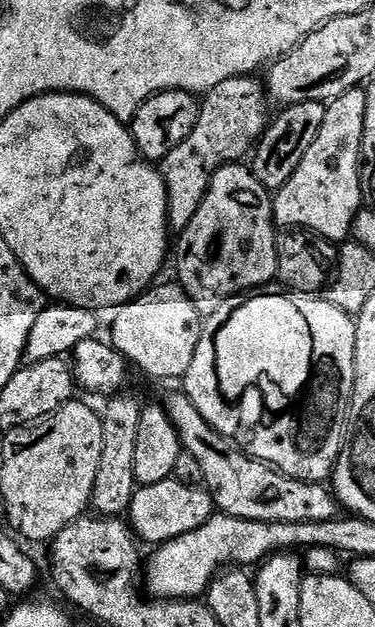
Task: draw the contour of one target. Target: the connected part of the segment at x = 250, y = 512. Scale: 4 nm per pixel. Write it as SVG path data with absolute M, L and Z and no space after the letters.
M184 393L170 394L164 401L166 414L172 420L172 424L178 433L178 439L182 441L182 449L196 458L200 464L202 482L205 489L210 491L210 498L215 507L221 513L228 516L236 516L240 520L260 520L261 522L283 522L284 524L296 522L333 522L339 517L340 507L334 491L329 485L321 482L301 482L282 474L279 470L261 462L259 458L252 458L244 450L238 449L230 439L224 437L200 412L196 412L196 404Z

